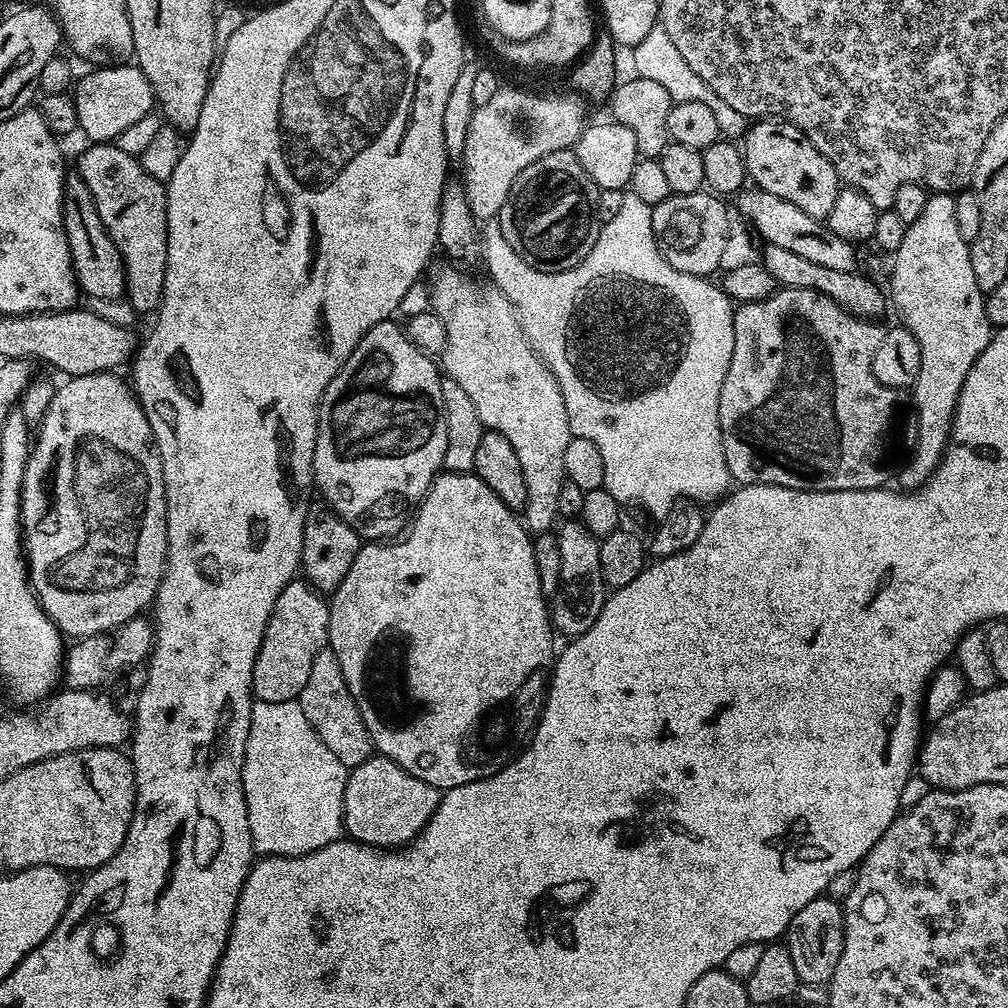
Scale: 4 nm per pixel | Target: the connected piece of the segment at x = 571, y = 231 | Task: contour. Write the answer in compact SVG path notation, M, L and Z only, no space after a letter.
M565 150L538 158L514 182L502 206L498 223L506 242L534 270L570 270L590 254L601 230L596 199L600 189L578 162L575 151Z

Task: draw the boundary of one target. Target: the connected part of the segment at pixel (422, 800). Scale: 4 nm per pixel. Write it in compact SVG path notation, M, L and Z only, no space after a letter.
M373 754L348 773L344 795L344 832L371 848L395 850L412 843L440 805L441 789L402 770L390 758Z

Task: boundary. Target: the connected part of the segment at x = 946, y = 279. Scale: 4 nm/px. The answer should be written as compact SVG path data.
M932 192L922 208L922 214L918 214L916 221L908 225L902 246L898 246L891 257L890 304L900 315L899 323L908 328L914 338L918 338L918 346L922 350L922 366L918 366L918 378L910 389L912 400L916 403L916 445L912 448L912 457L900 472L899 487L904 490L920 487L930 479L935 468L940 467L940 460L952 438L952 419L958 406L958 394L962 394L966 374L970 374L978 354L982 354L992 341L994 331L984 309L985 293L981 292L978 281L974 279L974 266L970 266L969 241L964 240L958 231L958 218L954 218L955 205L955 195Z

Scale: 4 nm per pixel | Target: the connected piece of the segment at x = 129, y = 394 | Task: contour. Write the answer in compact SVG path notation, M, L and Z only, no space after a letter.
M115 371L74 376L63 382L65 384L61 383L56 389L50 410L46 410L46 418L42 418L38 425L32 453L28 455L20 495L20 527L24 538L24 555L28 562L28 583L36 593L42 610L56 623L65 637L83 638L111 633L135 616L141 615L145 611L143 608L155 601L168 561L168 507L160 452L155 445L156 437L150 430L150 422L132 391L131 383L125 377L123 380Z

